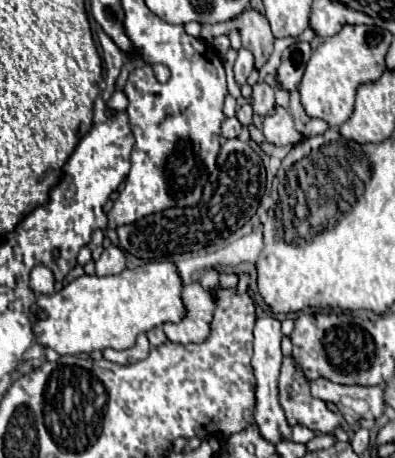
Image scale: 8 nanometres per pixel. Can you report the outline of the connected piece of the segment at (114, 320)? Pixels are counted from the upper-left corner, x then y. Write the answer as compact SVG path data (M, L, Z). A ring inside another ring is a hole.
M149 262L135 270L125 268L121 274L115 276L87 276L75 278L69 282L61 292L51 296L39 296L37 308L45 312L45 318L35 318L35 342L53 348L57 354L81 354L81 352L95 352L95 350L125 350L135 344L135 338L163 322L179 322L183 318L183 302L181 302L181 278L171 262Z

